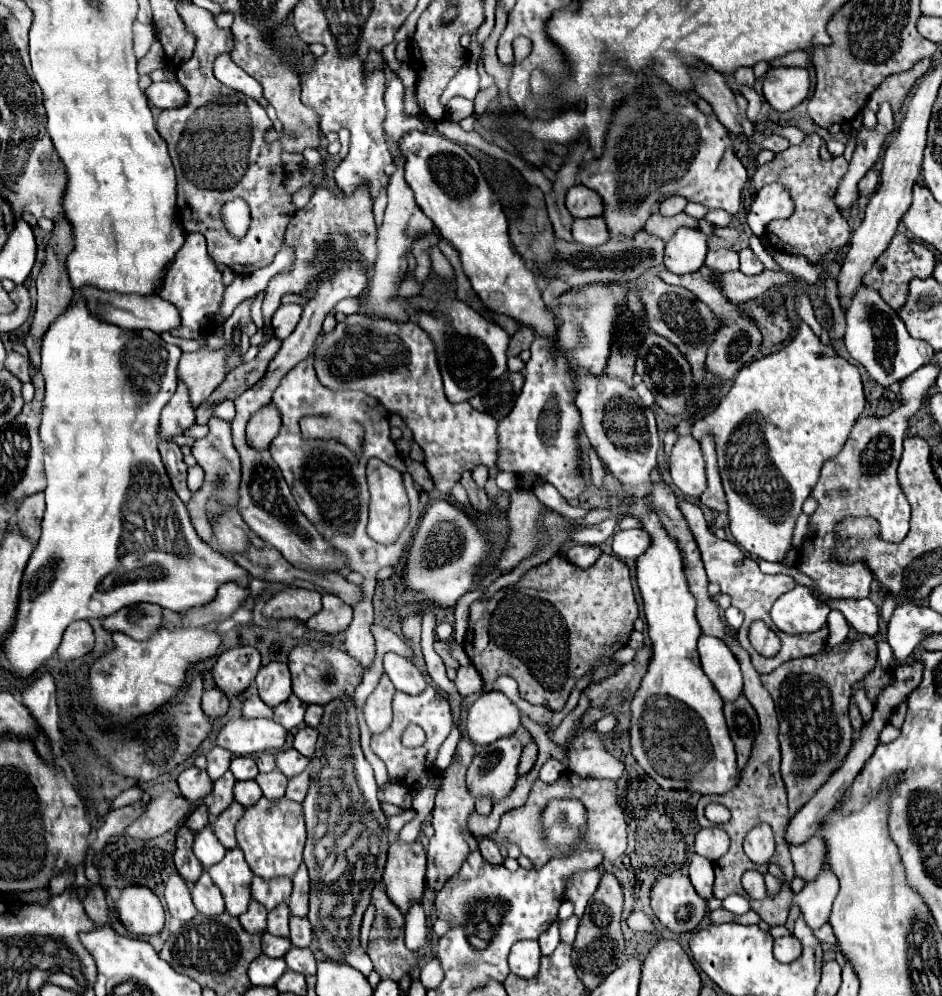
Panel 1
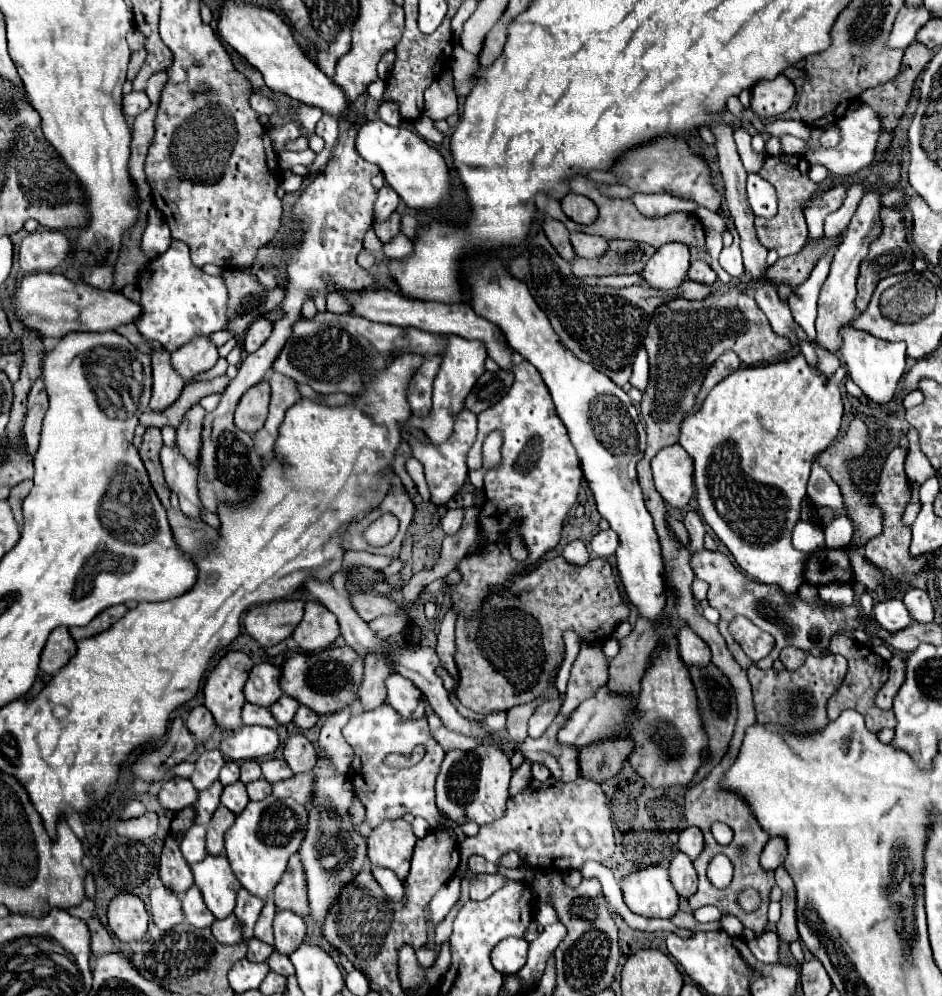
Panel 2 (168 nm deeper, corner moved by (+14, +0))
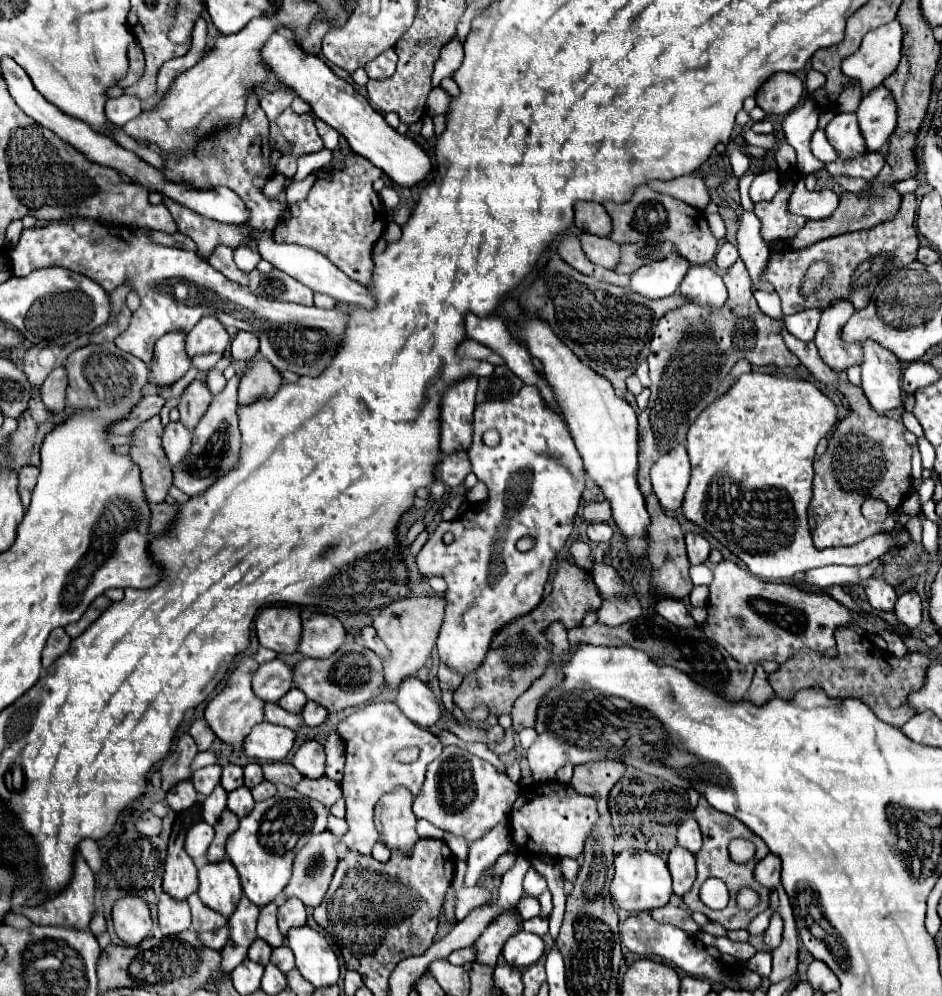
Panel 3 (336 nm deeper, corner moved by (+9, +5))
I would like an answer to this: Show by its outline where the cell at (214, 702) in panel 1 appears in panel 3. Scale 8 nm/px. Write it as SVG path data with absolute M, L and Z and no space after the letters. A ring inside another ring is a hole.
M197 719L193 721L191 729L189 729L189 735L195 739L199 751L207 751L211 747L211 743L215 741L215 733L211 731L211 727L207 725L205 719Z

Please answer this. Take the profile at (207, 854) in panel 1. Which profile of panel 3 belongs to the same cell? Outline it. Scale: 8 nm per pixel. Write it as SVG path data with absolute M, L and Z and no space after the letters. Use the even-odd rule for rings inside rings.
M205 821L193 825L185 835L185 851L193 859L203 859L207 855L207 849L213 841L213 827Z

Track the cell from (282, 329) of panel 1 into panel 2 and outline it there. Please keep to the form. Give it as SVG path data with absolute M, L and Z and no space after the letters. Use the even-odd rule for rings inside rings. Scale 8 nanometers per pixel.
M258 318L254 324L250 324L250 328L246 330L246 336L244 336L244 350L250 354L250 352L256 352L268 338L270 338L270 332L272 332L272 322L266 320L266 318Z

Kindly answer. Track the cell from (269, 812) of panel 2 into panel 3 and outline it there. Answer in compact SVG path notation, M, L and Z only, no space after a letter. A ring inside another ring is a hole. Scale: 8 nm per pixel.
M287 787L279 789L275 797L255 803L253 811L241 819L239 829L227 839L227 857L235 865L243 895L251 903L263 907L275 901L279 893L283 893L283 887L291 877L295 853L299 847L303 847L303 843L307 843L311 835L327 829L327 817L329 811L325 805Z

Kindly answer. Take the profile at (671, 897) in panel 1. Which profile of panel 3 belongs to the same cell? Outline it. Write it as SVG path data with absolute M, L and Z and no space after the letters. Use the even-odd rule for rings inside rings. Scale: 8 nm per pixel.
M625 849L615 855L615 877L609 887L613 905L617 905L623 911L635 913L635 911L651 911L657 907L663 907L669 903L673 891L671 891L671 875L667 863L649 851L641 849Z

